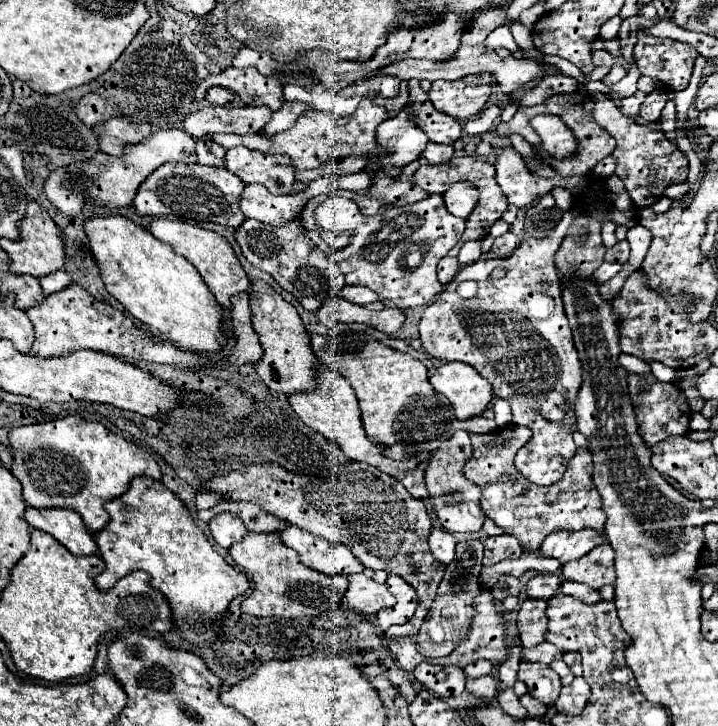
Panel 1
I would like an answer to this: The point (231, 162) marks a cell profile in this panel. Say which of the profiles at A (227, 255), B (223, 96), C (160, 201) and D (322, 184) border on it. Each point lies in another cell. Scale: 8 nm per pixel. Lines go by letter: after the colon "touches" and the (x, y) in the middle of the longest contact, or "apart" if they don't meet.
A: apart
B: apart
C: touches (235, 175)
D: touches (270, 191)

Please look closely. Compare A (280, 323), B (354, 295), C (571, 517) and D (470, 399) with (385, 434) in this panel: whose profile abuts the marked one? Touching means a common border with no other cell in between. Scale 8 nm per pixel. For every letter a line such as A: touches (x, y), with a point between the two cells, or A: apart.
A: touches (312, 350)
B: apart
C: touches (484, 433)
D: touches (459, 418)

